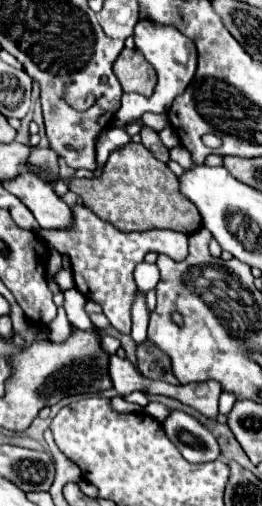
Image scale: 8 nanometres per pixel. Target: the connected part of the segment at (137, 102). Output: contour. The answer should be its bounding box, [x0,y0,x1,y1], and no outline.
[114,19,196,127]

